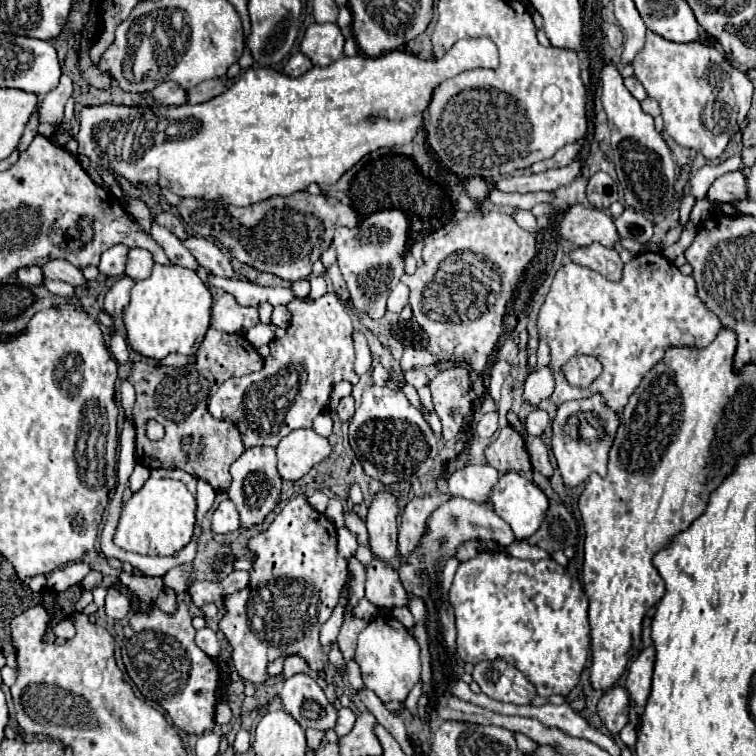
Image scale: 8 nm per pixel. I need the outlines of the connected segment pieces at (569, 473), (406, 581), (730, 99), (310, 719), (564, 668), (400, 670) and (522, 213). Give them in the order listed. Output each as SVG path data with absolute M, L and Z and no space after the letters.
M592 394L582 400L564 402L558 406L556 416L552 420L552 452L560 470L560 476L564 480L564 486L576 488L584 480L588 480L590 474L606 476L606 462L608 452L614 442L614 434L620 426L618 414L608 408L602 394Z
M452 496L448 502L440 504L428 516L426 526L428 526L428 530L424 532L420 546L416 546L416 550L412 550L412 554L400 558L400 566L398 566L400 582L408 594L408 600L412 600L412 598L428 600L430 588L432 588L432 584L438 584L440 572L442 572L446 560L454 558L456 550L464 542L490 540L490 542L496 542L498 546L508 546L516 540L510 526L486 502L472 502L472 500L458 498L458 496Z
M646 32L646 44L644 50L634 58L632 62L634 74L640 80L640 84L646 88L648 96L654 98L660 108L662 108L662 118L664 118L664 130L666 134L678 142L684 148L696 150L700 154L704 154L704 158L708 160L718 160L728 142L732 140L732 136L740 130L740 126L746 120L746 114L752 106L752 94L754 94L754 86L748 80L748 76L740 70L736 70L722 52L718 52L716 48L710 48L706 44L700 42L686 42L686 44L678 44L678 42L670 42L654 32Z
M296 674L284 682L280 692L284 710L294 716L302 728L330 730L336 724L338 710L328 704L322 688L308 674Z
M480 552L476 558L458 566L450 604L456 614L456 650L464 662L482 662L500 658L516 666L528 682L534 684L538 696L568 696L578 684L590 651L588 598L579 580L573 579L566 568L548 560L518 560L504 552Z
M388 614L376 616L358 636L356 658L362 670L362 680L382 702L404 702L408 692L420 682L420 656L414 636Z
M514 210L512 218L516 220L518 226L522 226L522 228L526 228L530 232L536 232L536 218L534 218L532 212L528 212L528 210Z

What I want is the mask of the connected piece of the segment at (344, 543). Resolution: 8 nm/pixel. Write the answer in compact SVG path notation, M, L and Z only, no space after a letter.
M338 538L338 550L344 558L350 558L358 548L358 542L356 538Z

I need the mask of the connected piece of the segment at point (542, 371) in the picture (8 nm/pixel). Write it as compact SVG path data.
M548 366L538 368L530 372L524 382L524 400L530 402L532 406L538 406L542 400L552 396L552 390L554 390L552 370Z

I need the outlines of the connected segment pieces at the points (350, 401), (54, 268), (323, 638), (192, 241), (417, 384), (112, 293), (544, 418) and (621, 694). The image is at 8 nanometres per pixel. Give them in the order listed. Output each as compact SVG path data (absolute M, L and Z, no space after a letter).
M352 396L342 398L340 404L338 404L338 408L336 408L336 414L338 414L338 418L340 418L342 424L344 424L346 420L350 420L352 414L354 414L354 398L352 398Z
M50 260L42 266L44 276L50 280L62 280L68 282L72 286L86 286L86 278L82 276L82 272L72 266L68 260Z
M346 586L342 590L342 598L340 598L338 606L334 608L334 614L330 616L328 622L324 622L324 626L320 630L320 644L324 648L330 648L336 640L336 634L338 634L338 630L342 626L342 618L344 618L344 606L346 606Z
M188 238L184 242L184 246L190 250L190 254L198 260L198 264L214 276L220 278L228 278L228 280L242 280L236 270L232 268L228 256L214 244L214 240L208 238Z
M412 368L412 370L408 370L408 372L404 374L404 380L406 380L408 384L412 384L414 388L422 388L424 384L428 384L428 378L426 378L426 374L424 374L422 368Z
M124 276L120 278L114 286L110 286L110 290L106 292L104 296L104 310L110 314L110 316L116 316L124 310L124 306L128 306L130 302L130 290L134 286L134 280Z
M534 408L534 410L528 414L528 418L526 418L524 424L526 424L526 432L528 432L528 434L540 436L540 434L546 430L546 426L550 424L550 416L548 416L548 412L542 410L542 408Z
M622 686L610 688L598 702L598 716L612 736L618 736L620 730L630 722L630 696Z

